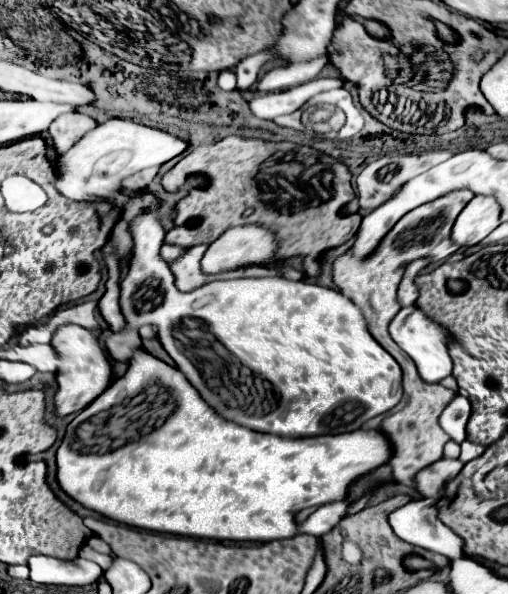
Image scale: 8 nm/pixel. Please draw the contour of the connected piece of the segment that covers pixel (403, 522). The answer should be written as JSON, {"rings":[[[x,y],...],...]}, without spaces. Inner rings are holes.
{"rings":[[[434,499],[410,501],[408,505],[396,509],[396,517],[390,517],[390,525],[400,539],[440,553],[450,561],[464,555],[462,539],[438,519]]]}

